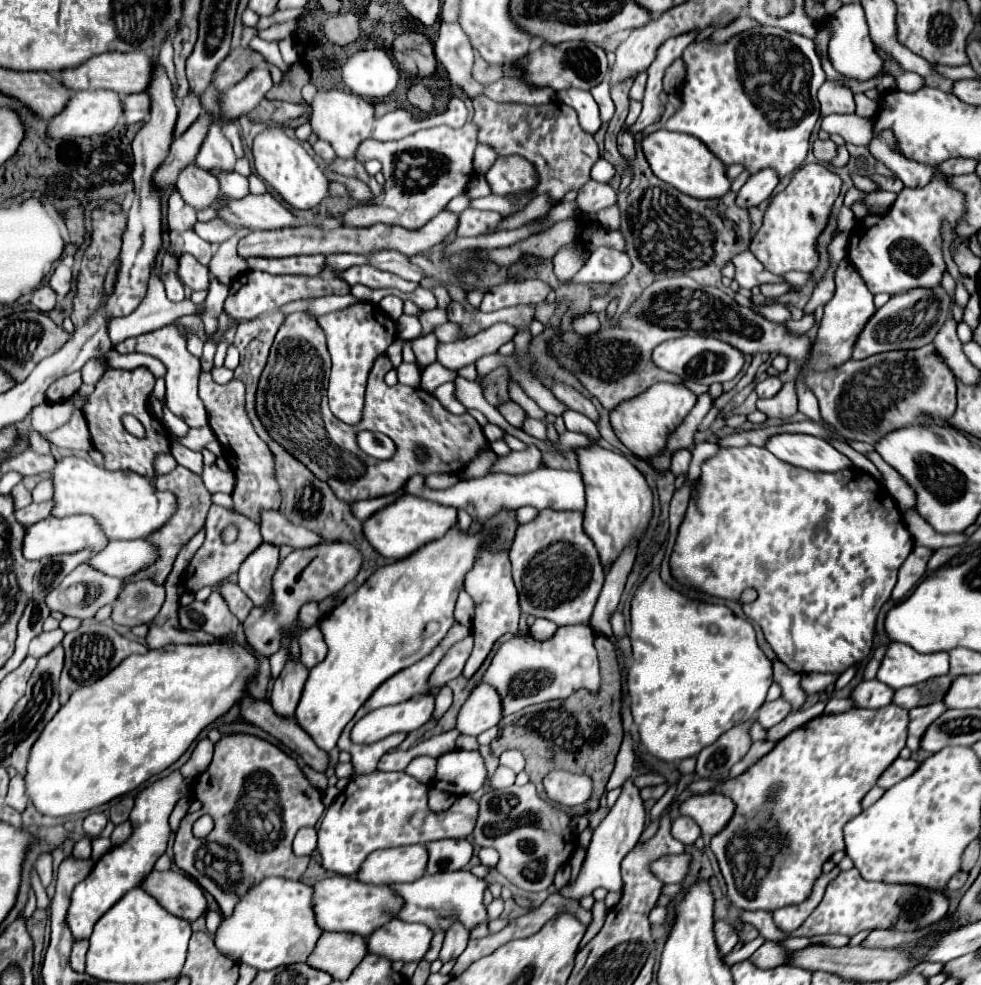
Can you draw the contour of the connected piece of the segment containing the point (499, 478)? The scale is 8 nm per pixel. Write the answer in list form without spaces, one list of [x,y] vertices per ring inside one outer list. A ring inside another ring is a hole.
[[[539,467],[537,471],[525,475],[505,475],[505,473],[487,473],[485,477],[459,481],[449,489],[435,491],[425,485],[425,477],[411,477],[403,487],[409,495],[419,495],[423,499],[449,505],[455,509],[465,509],[473,521],[485,521],[501,509],[519,509],[531,505],[535,509],[555,509],[555,511],[585,511],[585,487],[577,471],[557,471]]]

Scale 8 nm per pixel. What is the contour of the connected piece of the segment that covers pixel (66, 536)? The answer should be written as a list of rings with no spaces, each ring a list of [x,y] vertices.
[[[71,515],[71,517],[47,517],[37,521],[35,525],[25,529],[23,535],[23,557],[29,561],[39,561],[43,557],[61,555],[61,553],[75,553],[85,547],[93,551],[101,551],[107,545],[107,537],[101,533],[99,525],[89,515]]]

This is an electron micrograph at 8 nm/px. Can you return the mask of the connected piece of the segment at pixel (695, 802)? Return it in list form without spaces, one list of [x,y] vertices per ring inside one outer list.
[[[705,793],[705,795],[691,795],[679,807],[681,815],[691,817],[701,827],[703,835],[717,835],[727,821],[731,819],[735,805],[729,797],[719,793]]]

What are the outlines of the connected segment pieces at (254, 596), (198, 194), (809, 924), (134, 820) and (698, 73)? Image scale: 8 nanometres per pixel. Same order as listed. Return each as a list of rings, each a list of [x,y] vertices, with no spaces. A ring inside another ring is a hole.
[[[261,543],[239,567],[239,587],[255,605],[267,605],[271,601],[271,577],[279,567],[279,547]]]
[[[195,163],[187,165],[187,169],[179,173],[175,187],[181,193],[183,201],[195,209],[207,209],[219,195],[217,179],[209,171],[199,169]]]
[[[853,867],[849,871],[841,871],[835,881],[829,883],[823,901],[817,909],[805,919],[805,923],[795,929],[795,933],[787,933],[785,937],[815,937],[825,933],[841,933],[855,935],[861,929],[921,929],[937,923],[947,915],[947,897],[943,893],[931,893],[929,889],[913,887],[913,885],[887,885],[887,883],[871,883],[865,881],[859,871]]]
[[[173,771],[167,777],[147,785],[137,795],[135,807],[129,817],[129,821],[133,825],[131,837],[125,843],[111,847],[111,851],[107,851],[95,863],[91,873],[71,893],[71,905],[67,911],[67,925],[69,925],[75,939],[87,939],[93,933],[93,925],[97,923],[97,919],[105,911],[109,911],[115,905],[115,901],[119,901],[129,889],[139,887],[141,881],[145,879],[145,875],[151,873],[155,861],[165,853],[167,841],[171,837],[169,815],[171,815],[175,803],[181,797],[189,795],[191,783],[193,783],[193,779],[187,779],[179,771]]]
[[[753,27],[725,43],[709,43],[709,37],[693,41],[683,51],[681,59],[685,63],[681,107],[665,121],[665,129],[697,137],[717,159],[723,161],[723,165],[739,163],[745,165],[747,171],[771,167],[779,173],[779,177],[785,177],[801,167],[809,151],[809,135],[819,119],[817,89],[825,81],[825,71],[811,39],[779,27]]]

